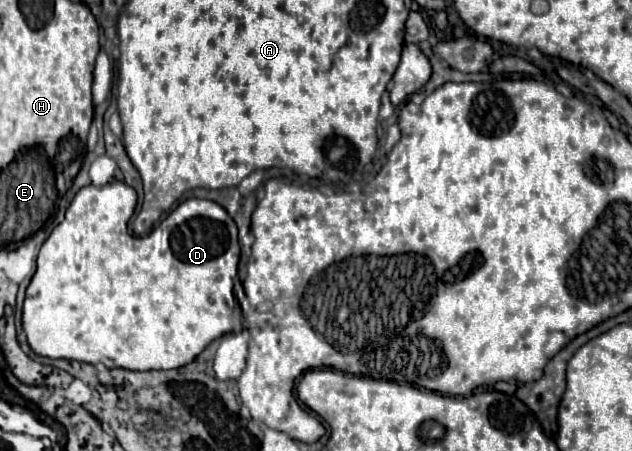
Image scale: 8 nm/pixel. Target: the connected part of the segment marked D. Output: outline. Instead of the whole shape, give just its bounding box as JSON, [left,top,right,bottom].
[22,181,242,371]

